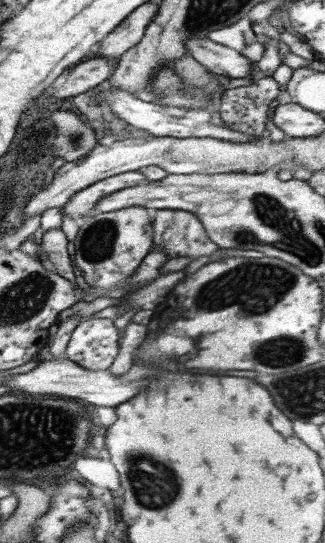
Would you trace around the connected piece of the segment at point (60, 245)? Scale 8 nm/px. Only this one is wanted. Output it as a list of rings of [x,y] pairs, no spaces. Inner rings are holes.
[[[60,227],[42,233],[41,250],[54,265],[56,274],[65,278],[70,284],[75,284],[70,259],[68,259],[69,255],[66,251],[66,243],[66,237]]]

